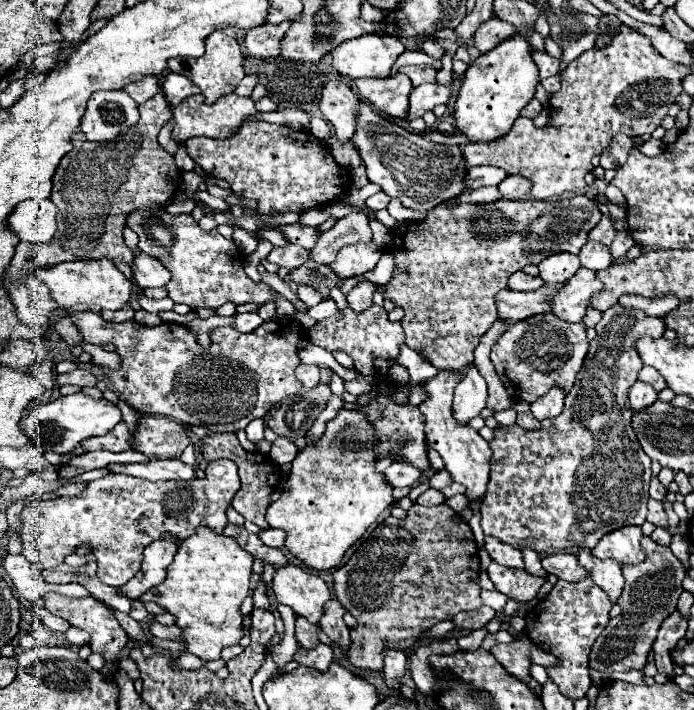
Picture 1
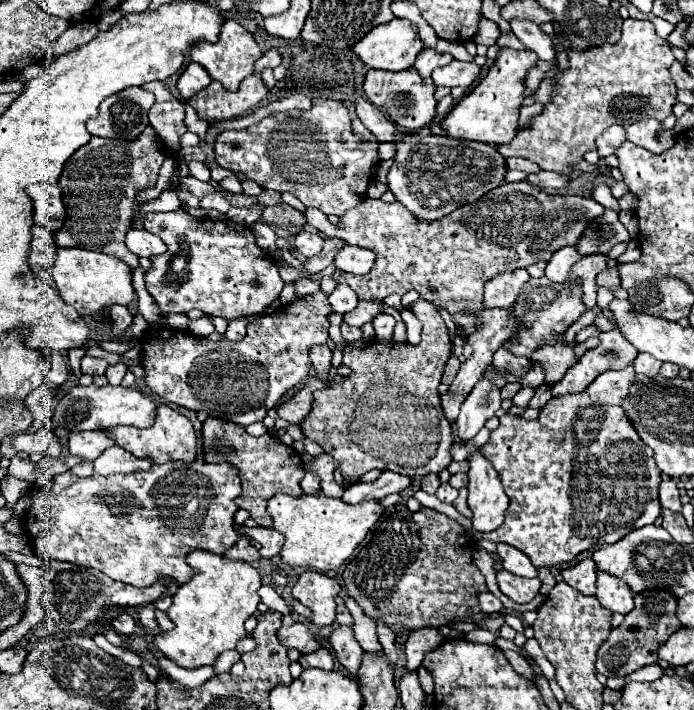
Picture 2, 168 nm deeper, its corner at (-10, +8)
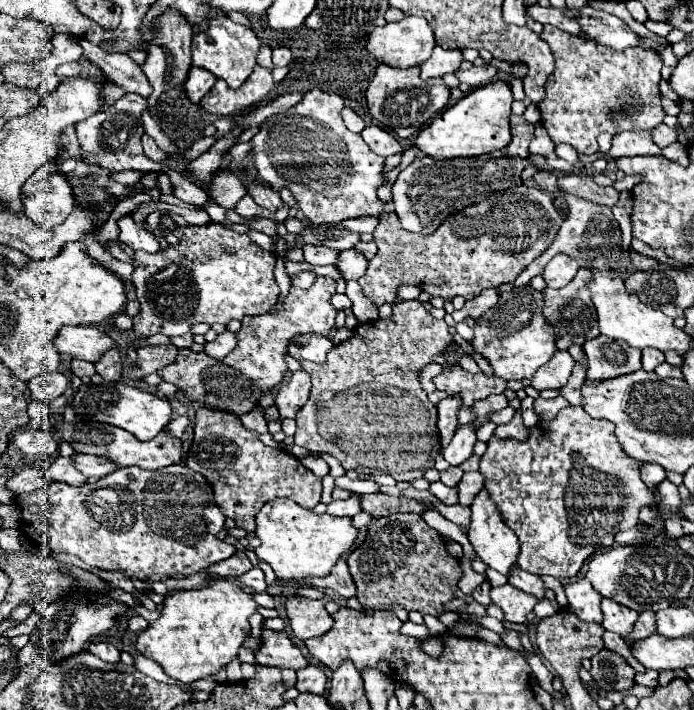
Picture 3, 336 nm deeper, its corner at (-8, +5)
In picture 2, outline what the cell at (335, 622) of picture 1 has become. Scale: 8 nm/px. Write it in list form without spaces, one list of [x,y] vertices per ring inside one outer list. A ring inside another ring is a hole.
[[[336,624],[334,632],[330,636],[330,644],[332,644],[332,650],[336,652],[340,664],[348,668],[348,674],[356,676],[356,672],[360,668],[360,660],[362,660],[362,648],[360,648],[358,640],[354,638],[352,628]]]

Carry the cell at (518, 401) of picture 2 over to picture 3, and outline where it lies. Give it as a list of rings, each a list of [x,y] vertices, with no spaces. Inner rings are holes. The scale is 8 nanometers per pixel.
[[[556,351],[550,359],[550,363],[542,365],[532,375],[532,385],[536,391],[542,389],[562,389],[570,377],[570,371],[574,367],[574,361],[568,351]]]

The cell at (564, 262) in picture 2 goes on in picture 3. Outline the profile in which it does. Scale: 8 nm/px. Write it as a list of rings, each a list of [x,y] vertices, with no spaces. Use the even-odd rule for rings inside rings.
[[[556,255],[546,267],[544,267],[544,281],[552,289],[562,289],[566,283],[570,283],[578,271],[578,261],[568,255]]]

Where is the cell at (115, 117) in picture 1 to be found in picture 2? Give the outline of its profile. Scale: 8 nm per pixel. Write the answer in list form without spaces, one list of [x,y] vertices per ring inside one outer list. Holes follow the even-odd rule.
[[[140,86],[112,94],[100,104],[98,118],[88,120],[86,128],[92,136],[102,138],[136,138],[146,126],[146,114],[154,104],[154,94]]]

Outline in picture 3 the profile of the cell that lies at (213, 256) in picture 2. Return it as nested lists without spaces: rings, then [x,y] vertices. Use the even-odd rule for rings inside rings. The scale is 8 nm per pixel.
[[[204,225],[204,227],[180,227],[184,239],[178,247],[168,247],[166,251],[147,253],[136,251],[133,255],[134,273],[132,285],[136,289],[136,299],[140,303],[138,315],[132,317],[134,333],[138,337],[152,337],[156,333],[162,335],[184,335],[196,323],[222,323],[226,325],[232,319],[242,319],[244,315],[260,315],[268,313],[270,307],[278,301],[278,285],[274,279],[274,263],[276,255],[272,251],[264,251],[256,245],[248,235],[234,233],[224,225]]]

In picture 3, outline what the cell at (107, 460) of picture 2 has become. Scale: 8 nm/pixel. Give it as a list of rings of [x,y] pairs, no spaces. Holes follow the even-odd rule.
[[[74,453],[70,459],[74,459],[74,467],[78,467],[84,477],[104,477],[114,471],[114,463],[104,457]]]

